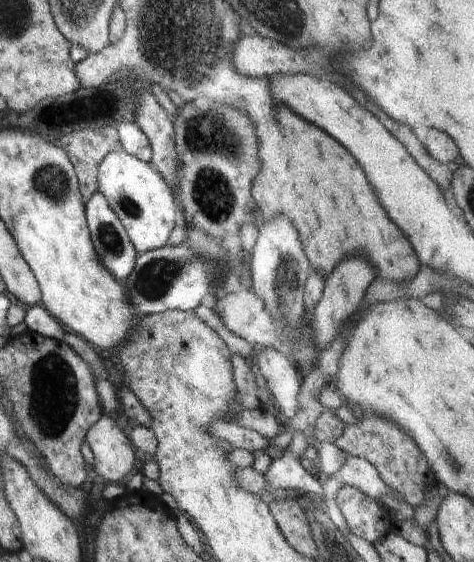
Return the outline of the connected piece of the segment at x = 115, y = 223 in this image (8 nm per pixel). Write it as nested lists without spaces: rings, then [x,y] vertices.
[[[95,191],[85,202],[86,221],[90,230],[90,237],[99,260],[109,272],[121,282],[130,277],[133,269],[138,264],[138,252],[134,250],[133,243],[122,225],[121,219],[113,212],[103,194]]]

